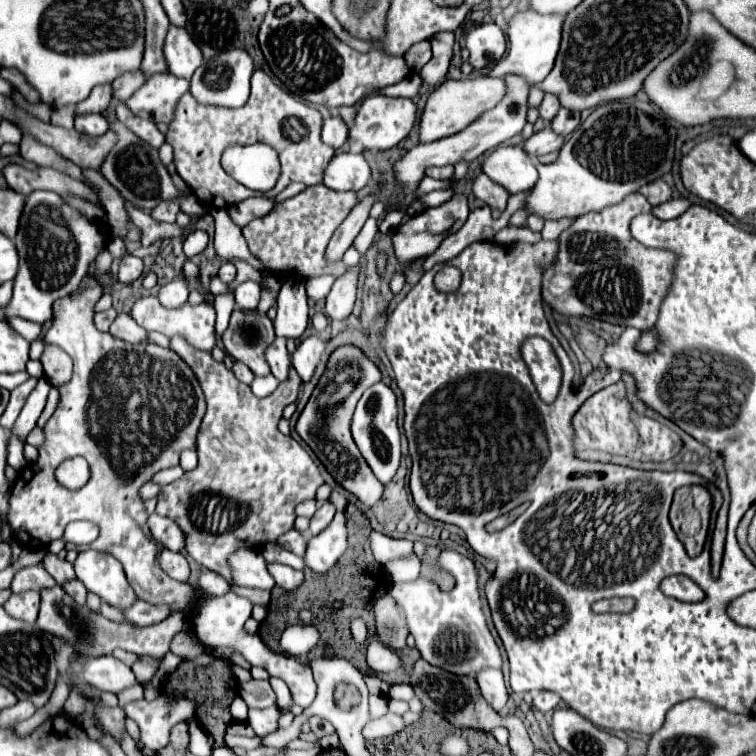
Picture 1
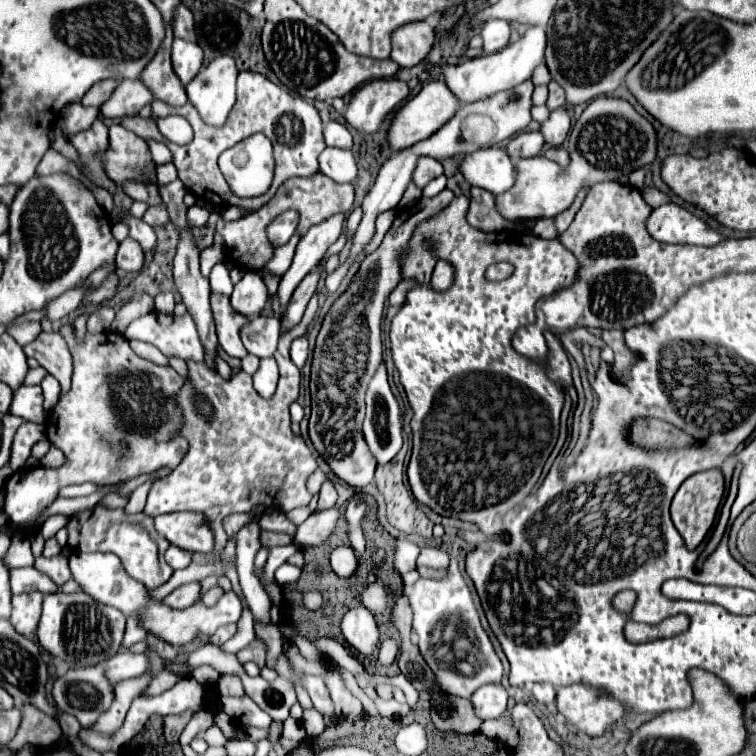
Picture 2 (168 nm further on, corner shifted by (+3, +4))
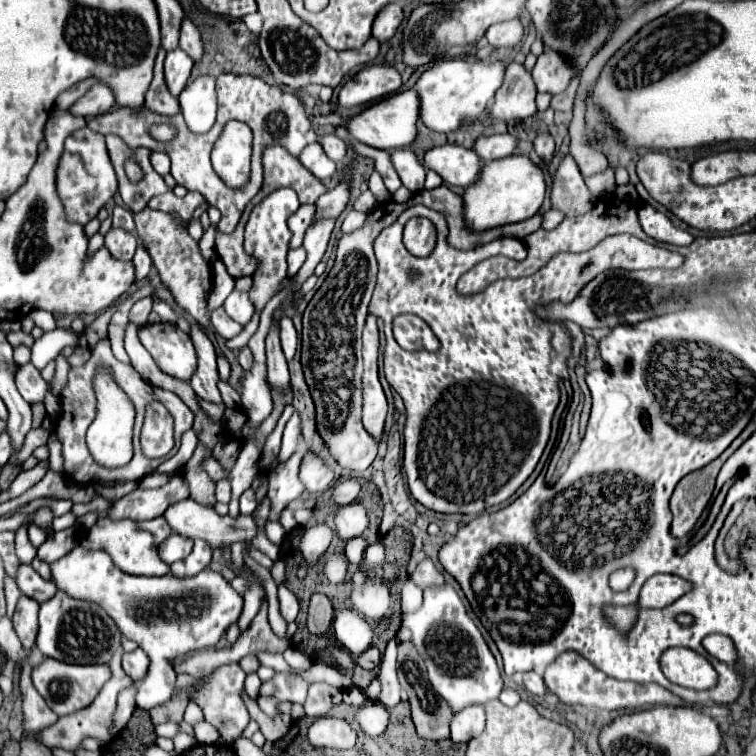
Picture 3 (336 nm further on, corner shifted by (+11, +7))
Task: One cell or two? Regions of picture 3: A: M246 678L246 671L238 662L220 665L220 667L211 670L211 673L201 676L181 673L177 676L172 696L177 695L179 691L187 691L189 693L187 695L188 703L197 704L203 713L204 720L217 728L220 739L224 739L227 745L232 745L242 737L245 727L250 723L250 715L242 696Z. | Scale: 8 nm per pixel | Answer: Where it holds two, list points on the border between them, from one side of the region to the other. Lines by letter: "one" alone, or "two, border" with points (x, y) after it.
A: one

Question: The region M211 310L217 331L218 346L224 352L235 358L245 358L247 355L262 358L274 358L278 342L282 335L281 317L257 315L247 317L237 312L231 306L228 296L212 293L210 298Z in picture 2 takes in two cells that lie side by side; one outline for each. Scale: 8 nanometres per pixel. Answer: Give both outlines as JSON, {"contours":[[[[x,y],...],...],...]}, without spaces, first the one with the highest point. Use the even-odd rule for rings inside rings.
{"contours":[[[[212,293],[210,303],[217,331],[218,346],[229,356],[245,358],[249,352],[246,352],[243,339],[241,339],[241,330],[250,322],[250,317],[234,310],[228,296]]],[[[257,315],[241,330],[241,339],[249,355],[274,358],[282,335],[281,317]]]]}

